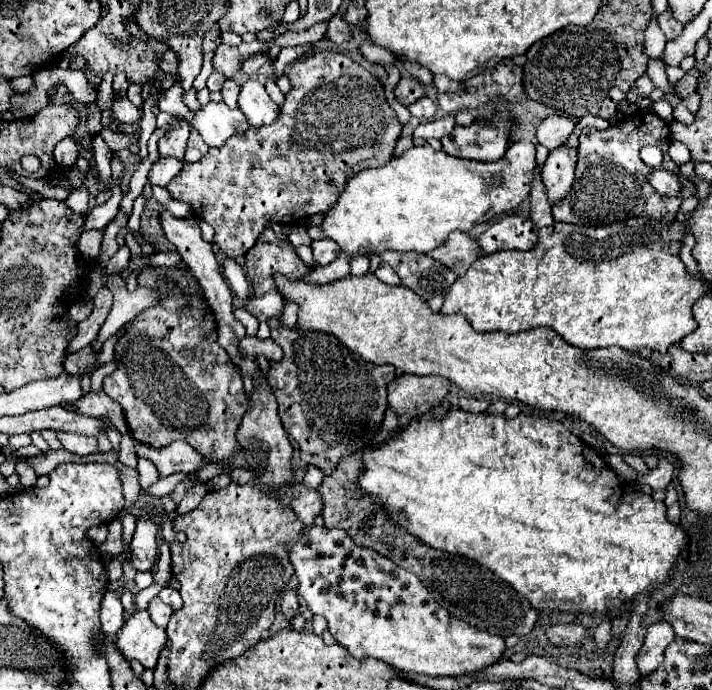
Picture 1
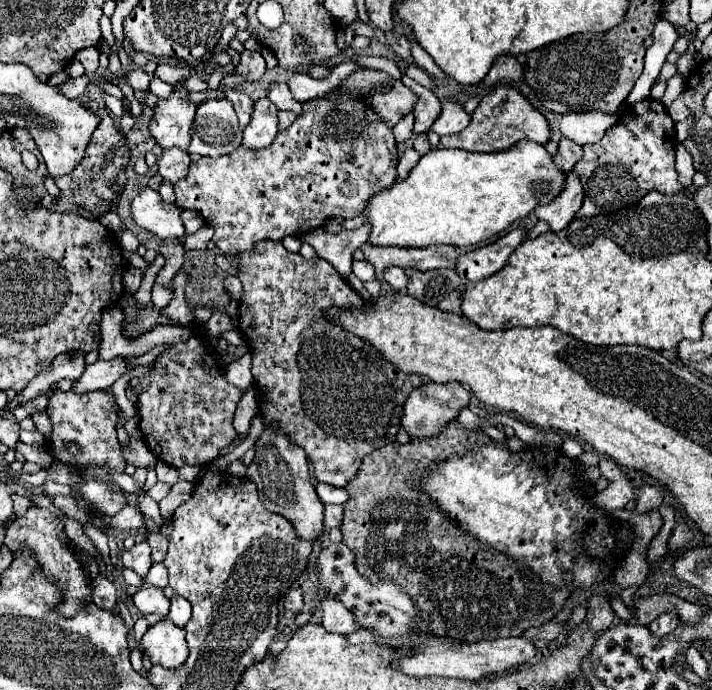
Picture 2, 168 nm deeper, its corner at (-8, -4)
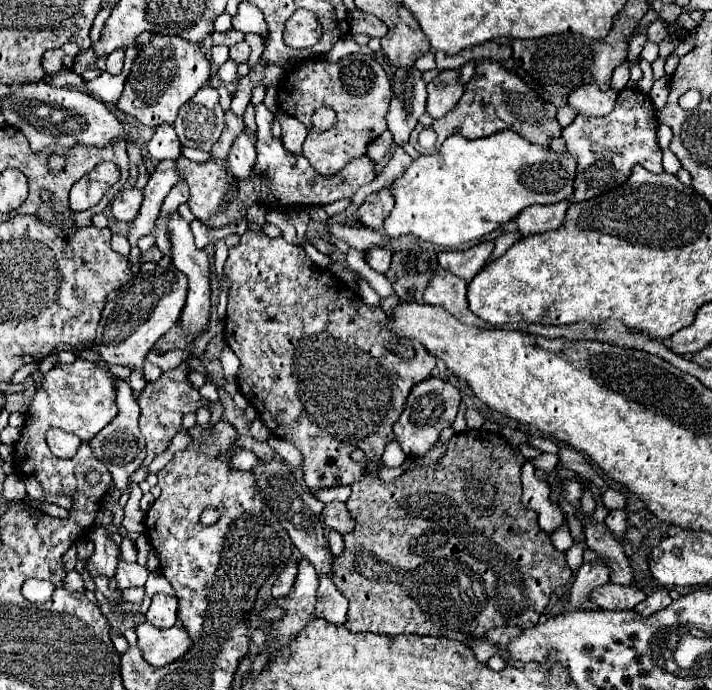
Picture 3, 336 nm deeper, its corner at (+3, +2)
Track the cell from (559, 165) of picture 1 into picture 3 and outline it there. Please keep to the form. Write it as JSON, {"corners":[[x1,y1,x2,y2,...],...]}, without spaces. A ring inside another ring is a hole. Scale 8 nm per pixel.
{"corners":[[561,200,557,204,537,204,525,208,517,216,517,226,523,236,527,234,543,234,549,230,557,230,565,218,569,208,569,200]]}

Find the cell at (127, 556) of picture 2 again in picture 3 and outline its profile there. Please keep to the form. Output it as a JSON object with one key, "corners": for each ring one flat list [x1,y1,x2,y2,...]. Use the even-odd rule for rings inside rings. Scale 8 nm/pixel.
{"corners":[[93,526,87,532,87,538,95,544,95,552,87,562,91,578,95,578,97,574,105,574,109,578,115,576,117,564,119,564,119,556,121,556,119,546,111,540,111,536,107,534,107,530,103,526]]}

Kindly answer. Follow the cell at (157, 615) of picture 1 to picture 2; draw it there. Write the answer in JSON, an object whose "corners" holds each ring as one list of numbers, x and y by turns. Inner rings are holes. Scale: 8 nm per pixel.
{"corners":[[150,586,150,588,140,588,134,596,134,604,140,612,144,614,158,614,162,618,168,616,170,610,170,600,164,596,162,588]]}

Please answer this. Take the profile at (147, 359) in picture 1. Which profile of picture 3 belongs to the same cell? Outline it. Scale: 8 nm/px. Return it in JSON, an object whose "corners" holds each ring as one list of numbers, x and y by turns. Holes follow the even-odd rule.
{"corners":[[179,364,177,368,163,372,161,378,157,382,149,382,143,390,143,396,139,398,139,408,141,408,141,416,139,416,139,428,141,434,145,436,147,442,147,458,145,458,145,466,153,462,155,456,163,454,169,446,169,442,173,440,173,436,179,432,181,428,181,420,187,412,195,412,199,408,209,408,211,402,207,398,203,398,199,394,199,390,191,384,189,380,189,370,187,364]]}

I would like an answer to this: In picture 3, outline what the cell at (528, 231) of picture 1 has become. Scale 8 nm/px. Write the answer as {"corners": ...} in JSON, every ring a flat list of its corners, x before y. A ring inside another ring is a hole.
{"corners":[[481,242,469,250,459,250,459,252,441,252,437,256,439,266,467,282,471,282,487,264,495,244,493,242]]}

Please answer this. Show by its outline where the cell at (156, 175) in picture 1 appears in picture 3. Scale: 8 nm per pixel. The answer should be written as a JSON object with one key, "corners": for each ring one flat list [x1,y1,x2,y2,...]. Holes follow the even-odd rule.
{"corners":[[173,126,157,128,147,144,147,150,153,160,177,160,181,156,181,144]]}

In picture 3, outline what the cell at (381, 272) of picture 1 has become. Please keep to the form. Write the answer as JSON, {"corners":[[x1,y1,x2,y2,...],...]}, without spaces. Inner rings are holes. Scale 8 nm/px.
{"corners":[[373,248,373,252,365,252,365,260,373,270,385,274,391,264,391,252,387,248]]}

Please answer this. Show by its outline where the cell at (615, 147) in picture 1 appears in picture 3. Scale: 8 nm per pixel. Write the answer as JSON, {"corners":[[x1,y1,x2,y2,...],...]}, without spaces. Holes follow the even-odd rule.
{"corners":[[637,88,621,90,615,102,615,108,601,120,577,116,573,124,569,124,563,130,561,138,565,140,567,152,577,160,573,202,589,200,613,186,623,184,631,176,631,170,635,164,641,164,653,174,663,172,661,148,657,144,655,106,653,106,653,100]]}

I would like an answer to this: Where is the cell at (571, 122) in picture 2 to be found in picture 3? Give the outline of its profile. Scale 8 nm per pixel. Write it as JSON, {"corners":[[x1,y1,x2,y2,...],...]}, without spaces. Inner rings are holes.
{"corners":[[593,84,585,86,585,88,577,88,569,98,567,104,577,112,577,114,585,114,585,116,595,116,601,118,607,112,613,110,617,92,601,92,599,88,593,88]]}

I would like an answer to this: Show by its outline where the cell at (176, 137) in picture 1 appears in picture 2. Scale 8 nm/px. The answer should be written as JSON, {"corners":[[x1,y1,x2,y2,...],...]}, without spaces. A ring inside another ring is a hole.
{"corners":[[184,82,174,84,174,92,168,98,158,98,154,116,150,120,150,132,162,148,178,146,182,150,190,144,190,126,194,122,196,104,188,98]]}

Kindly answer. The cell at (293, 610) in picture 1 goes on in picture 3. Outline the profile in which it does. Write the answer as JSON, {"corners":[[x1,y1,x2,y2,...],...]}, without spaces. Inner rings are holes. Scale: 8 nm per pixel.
{"corners":[[289,564,281,574,279,574,279,578,275,580,275,584,273,584,273,598,283,598,283,596,287,596,289,594,289,590,291,590,291,586,293,586,293,582,295,582,295,576,297,576,297,566,295,564]]}

